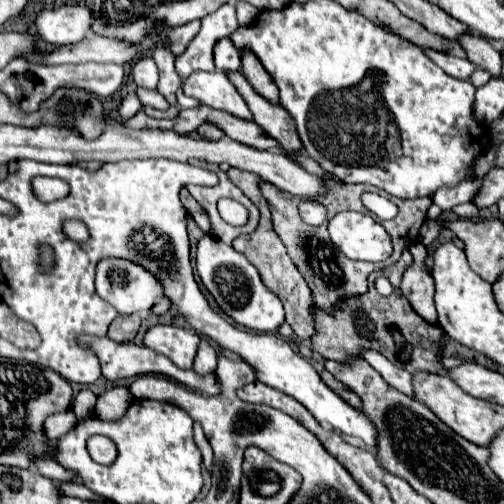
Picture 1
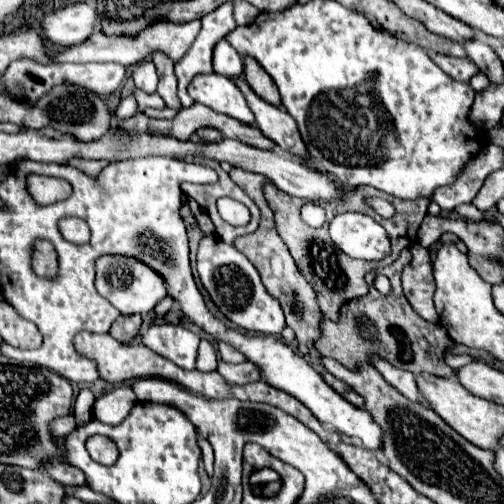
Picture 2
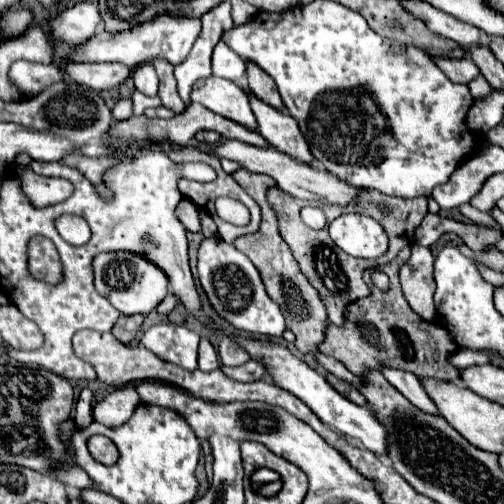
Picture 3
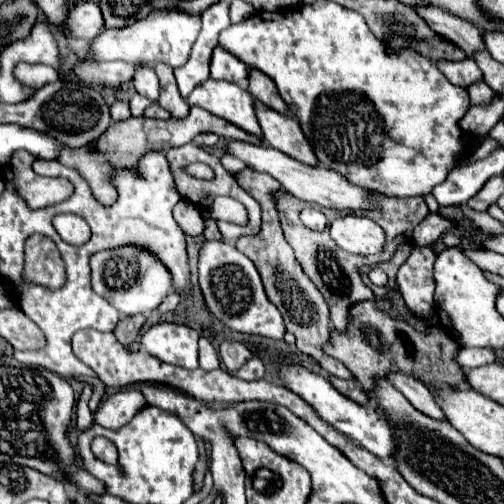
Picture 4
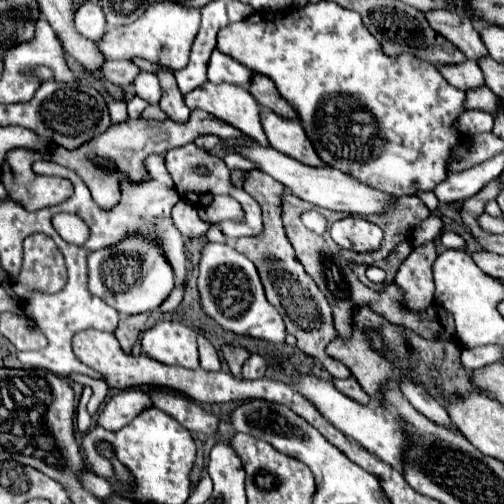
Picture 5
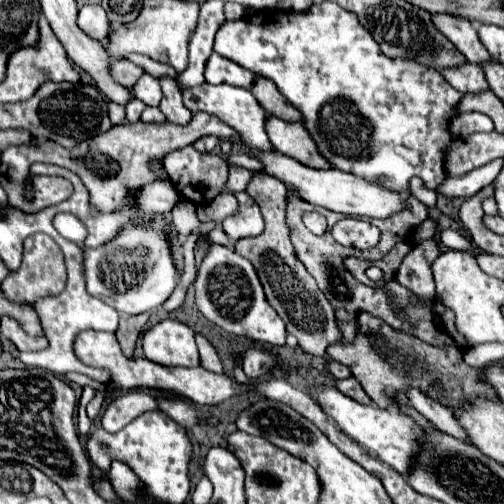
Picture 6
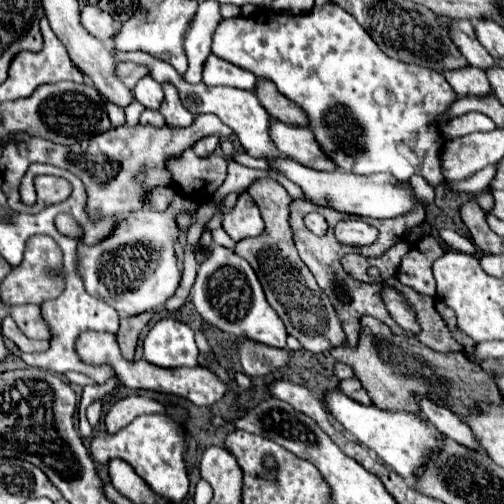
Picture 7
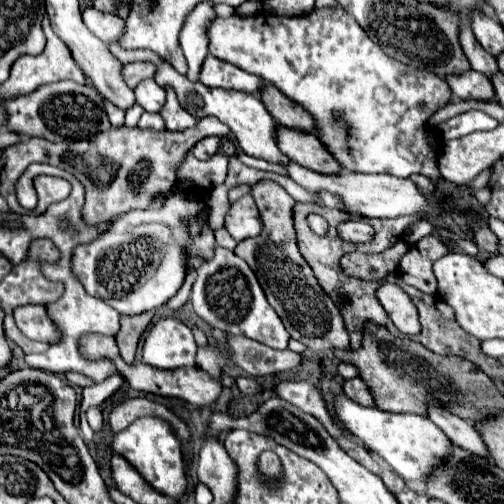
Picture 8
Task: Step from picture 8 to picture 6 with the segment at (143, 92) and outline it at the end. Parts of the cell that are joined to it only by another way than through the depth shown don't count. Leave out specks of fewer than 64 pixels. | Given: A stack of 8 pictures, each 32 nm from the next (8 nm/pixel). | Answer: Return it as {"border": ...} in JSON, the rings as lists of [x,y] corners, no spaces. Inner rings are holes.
{"border":[[[144,74],[138,84],[132,88],[134,92],[134,98],[142,100],[146,106],[158,106],[160,100],[162,100],[162,90],[160,90],[160,82],[150,76],[150,74]]]}

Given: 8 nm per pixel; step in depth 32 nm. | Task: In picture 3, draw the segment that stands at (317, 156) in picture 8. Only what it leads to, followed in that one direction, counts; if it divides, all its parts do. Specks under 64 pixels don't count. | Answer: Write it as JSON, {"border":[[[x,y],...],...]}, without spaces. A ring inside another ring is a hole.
{"border":[[[250,94],[250,104],[256,114],[260,134],[268,140],[270,146],[274,146],[276,150],[286,152],[292,158],[298,158],[306,164],[310,164],[314,160],[310,148],[308,148],[308,142],[304,140],[296,120],[290,114],[286,116],[286,112],[280,112],[276,108],[264,104],[262,100],[254,98],[252,94]]]}

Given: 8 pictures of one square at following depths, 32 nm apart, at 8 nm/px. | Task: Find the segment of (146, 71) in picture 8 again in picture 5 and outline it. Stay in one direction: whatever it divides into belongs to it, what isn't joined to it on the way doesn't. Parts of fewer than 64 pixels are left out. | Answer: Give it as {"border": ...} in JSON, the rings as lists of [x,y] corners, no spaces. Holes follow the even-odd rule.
{"border":[[[112,60],[112,62],[104,64],[102,72],[116,86],[128,86],[140,74],[140,68],[136,64],[132,64],[132,62],[128,62],[128,60]]]}

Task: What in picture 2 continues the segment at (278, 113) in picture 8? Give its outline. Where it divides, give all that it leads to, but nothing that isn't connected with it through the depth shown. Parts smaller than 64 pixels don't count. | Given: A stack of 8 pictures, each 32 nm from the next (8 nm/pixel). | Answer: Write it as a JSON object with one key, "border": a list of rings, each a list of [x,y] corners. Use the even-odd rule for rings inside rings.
{"border":[[[244,58],[244,76],[246,76],[248,86],[250,86],[262,100],[266,100],[268,104],[278,106],[278,108],[282,106],[276,84],[272,84],[272,78],[264,72],[264,68],[260,68],[260,64],[256,64],[256,60]]]}

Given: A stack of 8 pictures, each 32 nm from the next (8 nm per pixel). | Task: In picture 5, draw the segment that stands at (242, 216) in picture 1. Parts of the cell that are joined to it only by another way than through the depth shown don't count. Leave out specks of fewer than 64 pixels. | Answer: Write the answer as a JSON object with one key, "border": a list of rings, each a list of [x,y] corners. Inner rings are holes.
{"border":[[[218,195],[212,200],[210,206],[198,208],[198,216],[200,216],[204,222],[210,220],[212,224],[220,224],[222,220],[218,220],[218,218],[224,218],[224,220],[236,218],[236,220],[240,220],[242,208],[240,208],[240,204],[238,204],[238,201],[234,200],[232,196]],[[204,210],[206,210],[206,214],[200,214],[200,212],[204,212]]]}

